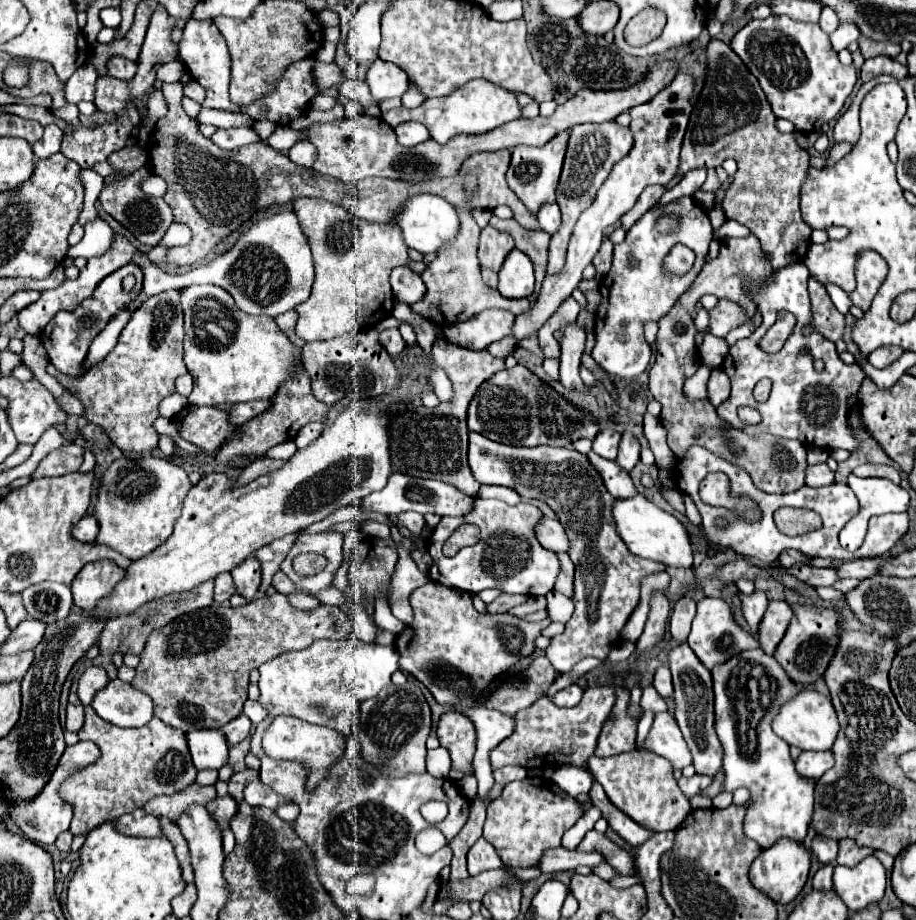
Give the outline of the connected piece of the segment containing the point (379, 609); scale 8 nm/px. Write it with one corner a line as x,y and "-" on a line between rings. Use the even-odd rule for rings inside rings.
377,597
377,601
375,601
375,623
383,629
393,631
396,635
405,629
405,623
401,623
397,617
393,617
385,597
381,597
381,599

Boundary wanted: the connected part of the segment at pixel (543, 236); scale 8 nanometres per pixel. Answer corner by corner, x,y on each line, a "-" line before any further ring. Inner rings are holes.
491,217
489,221
491,227
509,233
515,239
515,247
519,251
523,251
533,265
547,265
547,249
549,249
549,235
545,231
527,231
519,225
513,223
513,219
499,219
499,217

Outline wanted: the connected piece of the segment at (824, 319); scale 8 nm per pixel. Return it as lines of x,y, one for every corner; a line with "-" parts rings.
809,279
809,297
811,297
811,323
803,329
803,333
809,335
811,331
817,331
833,343
839,341
845,331
845,315
835,309
825,287
815,279

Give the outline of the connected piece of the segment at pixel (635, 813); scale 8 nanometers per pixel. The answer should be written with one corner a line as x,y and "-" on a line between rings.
633,749
629,753
607,757
607,759
591,757
589,771
603,785
607,797
615,807
619,807
627,817
631,817
635,823
643,825
653,833
675,831
677,825
691,811
687,797
679,791
677,781
673,777
673,765
651,751

